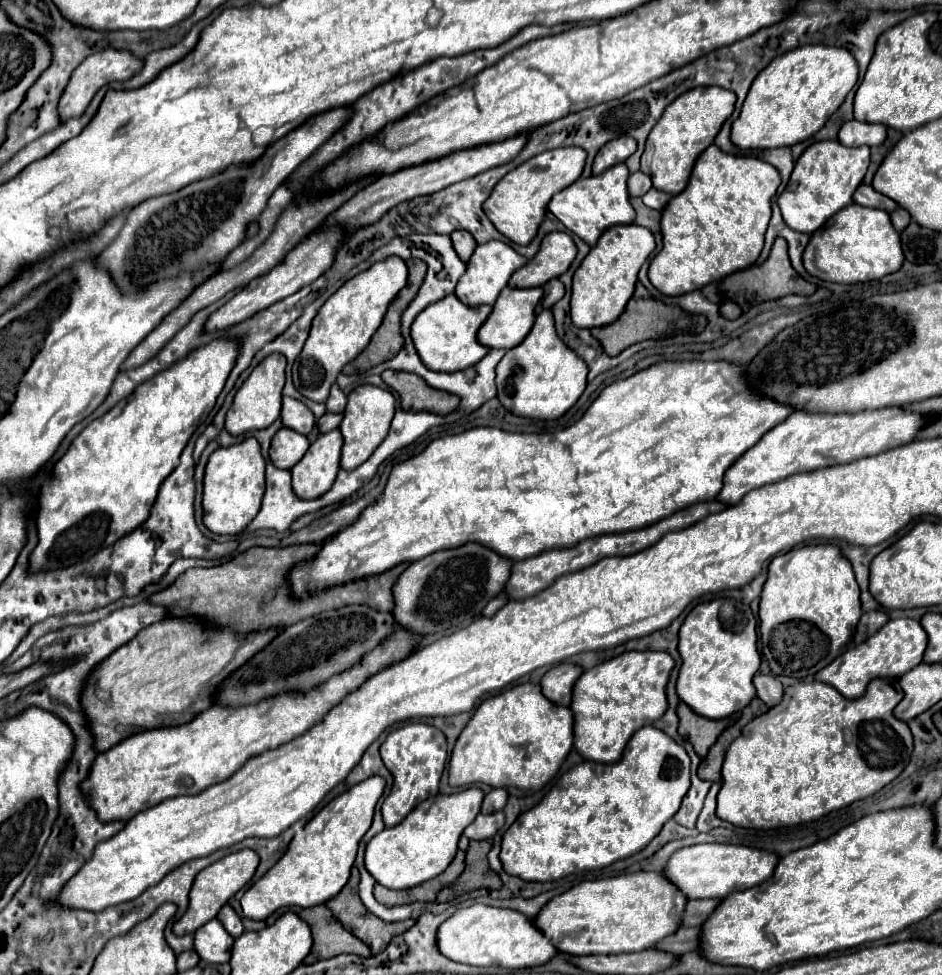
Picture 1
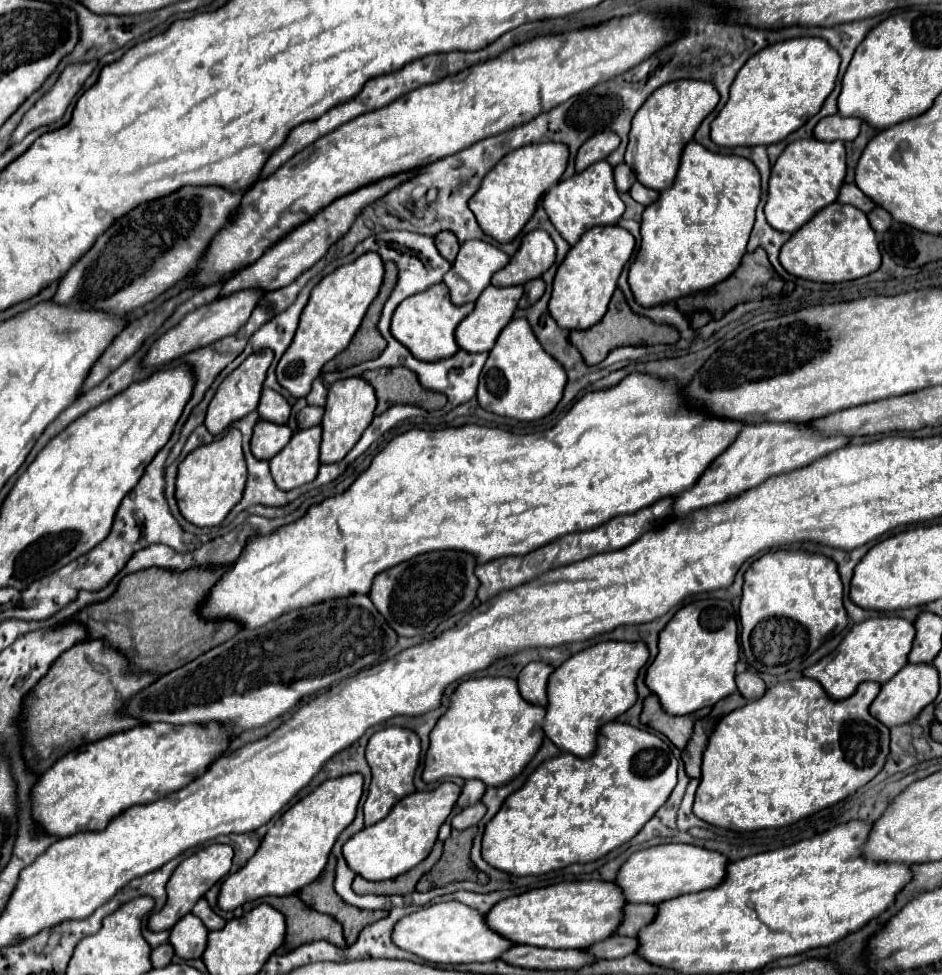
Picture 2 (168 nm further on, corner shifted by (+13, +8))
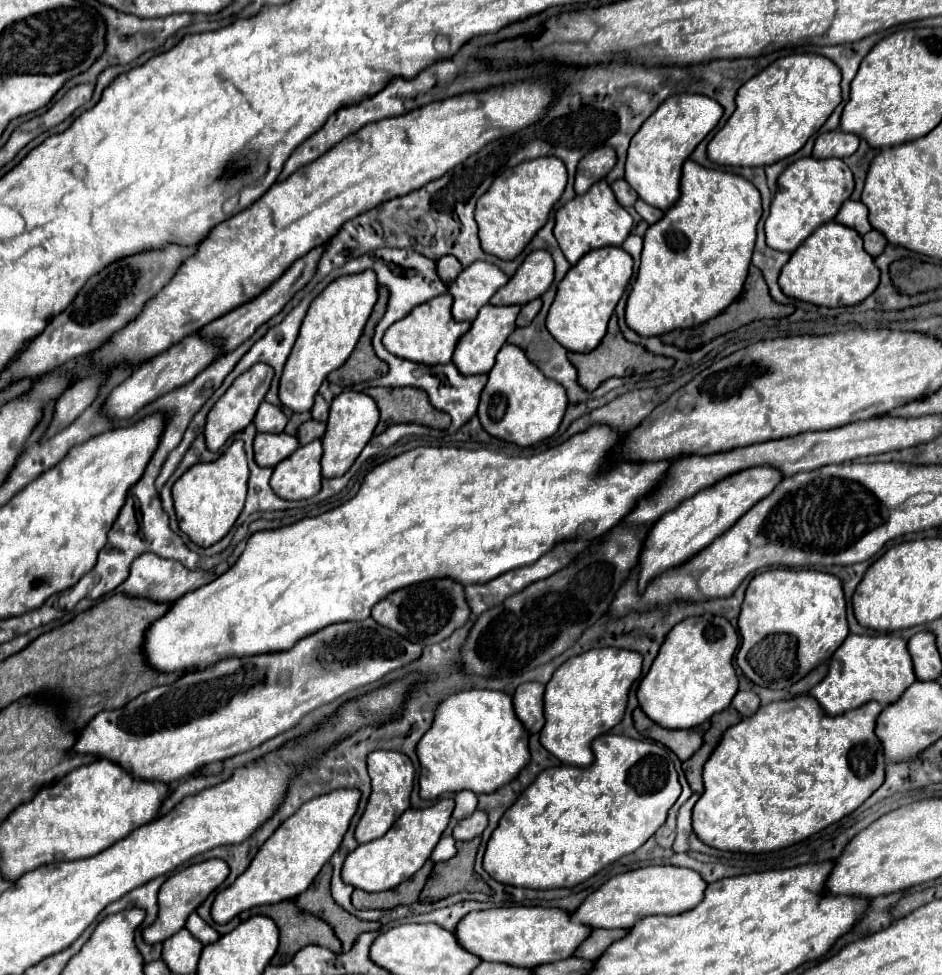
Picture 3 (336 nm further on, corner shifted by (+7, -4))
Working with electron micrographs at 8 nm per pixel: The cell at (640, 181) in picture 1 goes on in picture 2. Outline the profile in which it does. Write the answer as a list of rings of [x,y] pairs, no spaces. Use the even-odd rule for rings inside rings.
[[[620,163],[614,167],[614,183],[616,183],[618,191],[630,191],[634,181],[636,181],[634,171],[626,163]]]

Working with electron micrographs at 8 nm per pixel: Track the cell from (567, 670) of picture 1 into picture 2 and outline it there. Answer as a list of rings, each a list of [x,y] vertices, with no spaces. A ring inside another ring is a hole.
[[[528,663],[516,679],[520,695],[532,705],[546,707],[546,703],[548,703],[546,683],[548,683],[548,677],[552,671],[554,671],[554,667],[550,667],[546,663]]]

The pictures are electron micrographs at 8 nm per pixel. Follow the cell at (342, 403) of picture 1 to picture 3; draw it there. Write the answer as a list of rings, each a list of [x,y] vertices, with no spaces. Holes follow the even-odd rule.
[[[318,393],[314,407],[312,407],[312,419],[316,421],[326,421],[328,419],[328,403],[324,401],[324,397]]]

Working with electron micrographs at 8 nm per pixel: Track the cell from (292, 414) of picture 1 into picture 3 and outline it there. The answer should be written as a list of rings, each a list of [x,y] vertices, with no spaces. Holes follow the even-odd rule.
[[[262,403],[256,417],[254,417],[254,425],[258,429],[258,433],[282,433],[286,427],[288,419],[282,413],[280,407],[272,405],[272,403]]]

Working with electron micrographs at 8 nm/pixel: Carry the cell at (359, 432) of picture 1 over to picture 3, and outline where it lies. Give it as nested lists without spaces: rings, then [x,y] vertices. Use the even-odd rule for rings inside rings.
[[[342,391],[340,395],[334,397],[330,405],[330,419],[328,419],[328,429],[322,437],[324,443],[324,455],[322,455],[322,475],[324,477],[340,477],[344,475],[356,457],[362,453],[366,443],[370,441],[376,425],[378,425],[380,413],[376,407],[376,401],[368,397],[366,393],[358,391]]]

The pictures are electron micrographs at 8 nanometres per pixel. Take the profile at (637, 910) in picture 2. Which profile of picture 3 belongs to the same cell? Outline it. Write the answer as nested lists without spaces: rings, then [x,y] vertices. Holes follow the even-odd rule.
[[[598,929],[598,931],[592,931],[592,935],[584,941],[584,947],[580,949],[580,953],[576,953],[578,957],[588,957],[588,959],[598,959],[606,953],[606,949],[626,937],[630,933],[630,929]]]

